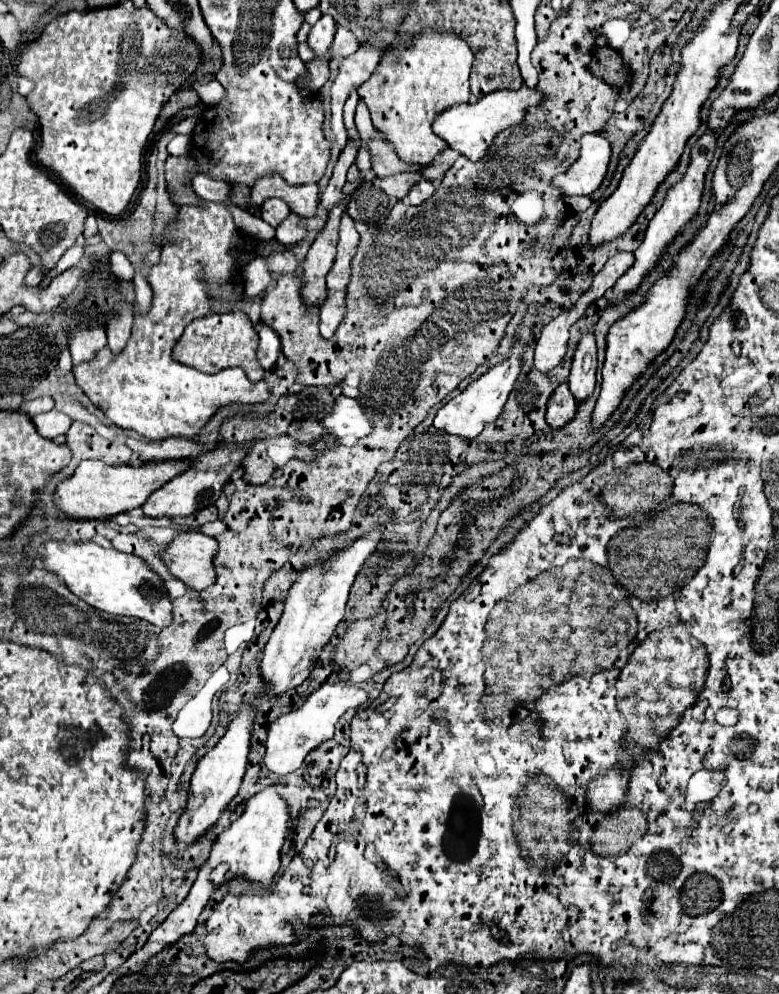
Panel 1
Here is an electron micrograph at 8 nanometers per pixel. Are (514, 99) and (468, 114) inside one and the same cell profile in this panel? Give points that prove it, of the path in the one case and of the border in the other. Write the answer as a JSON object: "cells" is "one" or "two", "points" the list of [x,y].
{"cells":"one","points":[[491,111]]}

